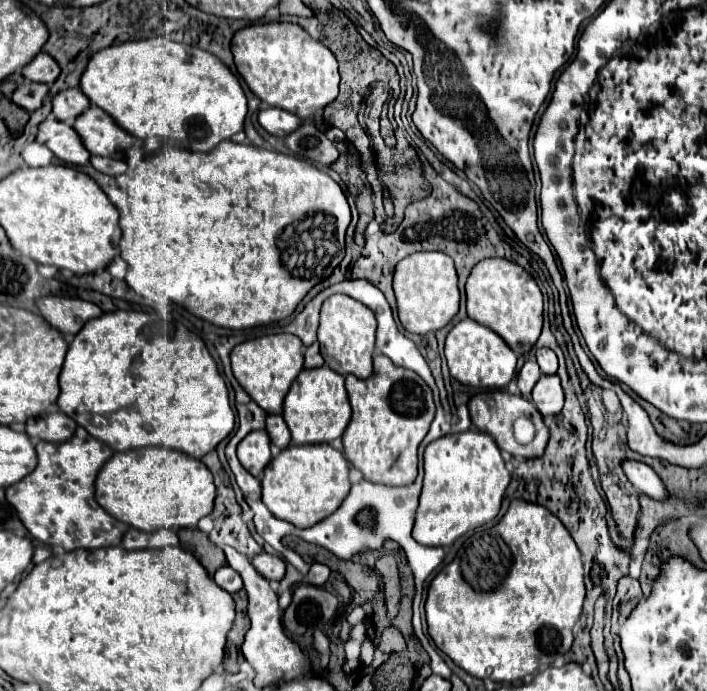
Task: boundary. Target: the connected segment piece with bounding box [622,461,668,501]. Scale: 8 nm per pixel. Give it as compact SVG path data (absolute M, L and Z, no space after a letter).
M626 461L622 463L626 477L630 479L630 483L634 483L634 487L638 487L638 491L642 491L644 495L656 499L656 501L666 501L668 499L668 491L662 483L662 479L654 473L654 469L646 463L640 461Z

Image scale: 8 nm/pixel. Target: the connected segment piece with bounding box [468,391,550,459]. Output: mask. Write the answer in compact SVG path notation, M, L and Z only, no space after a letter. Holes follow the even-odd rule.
M484 391L484 393L474 395L468 401L468 409L470 409L470 417L472 417L474 427L478 427L482 433L492 435L494 441L496 441L496 445L502 451L508 451L516 459L534 459L534 457L540 457L544 453L544 449L548 445L548 439L550 439L550 429L546 427L542 415L534 407L534 403L532 401L526 401L522 395L512 395L512 393L506 393L506 391ZM520 415L532 417L532 421L536 425L536 439L530 445L520 445L514 439L514 427L512 425L514 425L514 419L520 417Z

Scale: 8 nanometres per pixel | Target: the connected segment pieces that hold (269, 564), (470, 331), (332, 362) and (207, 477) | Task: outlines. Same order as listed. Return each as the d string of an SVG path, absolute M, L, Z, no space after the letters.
M260 553L252 559L252 565L256 567L256 571L260 571L268 581L280 581L286 575L286 563L280 557L268 555L268 553Z
M464 319L446 337L446 359L448 369L454 379L462 385L484 387L484 389L504 389L516 373L516 353L496 335L490 327L484 327L472 319Z
M332 295L324 301L320 313L318 341L326 363L340 375L356 375L360 379L370 377L373 373L374 341L376 341L376 319L374 313L360 301L348 295Z
M146 447L114 453L96 479L96 501L116 519L140 531L196 527L214 509L214 477L208 467L176 449Z

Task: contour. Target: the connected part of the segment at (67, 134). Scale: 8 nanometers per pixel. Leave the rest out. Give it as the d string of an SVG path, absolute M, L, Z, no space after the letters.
M54 115L40 123L36 141L46 145L64 163L86 165L90 161L90 153L86 151L80 135L68 123L58 121Z

